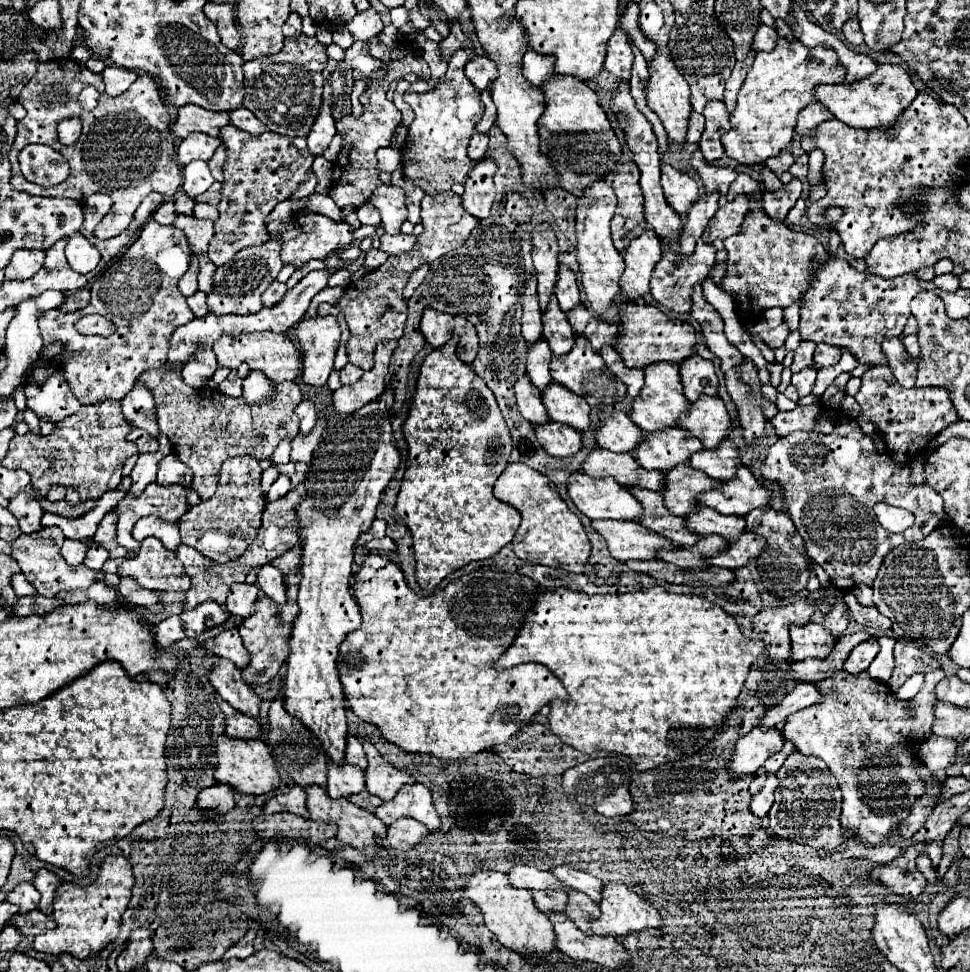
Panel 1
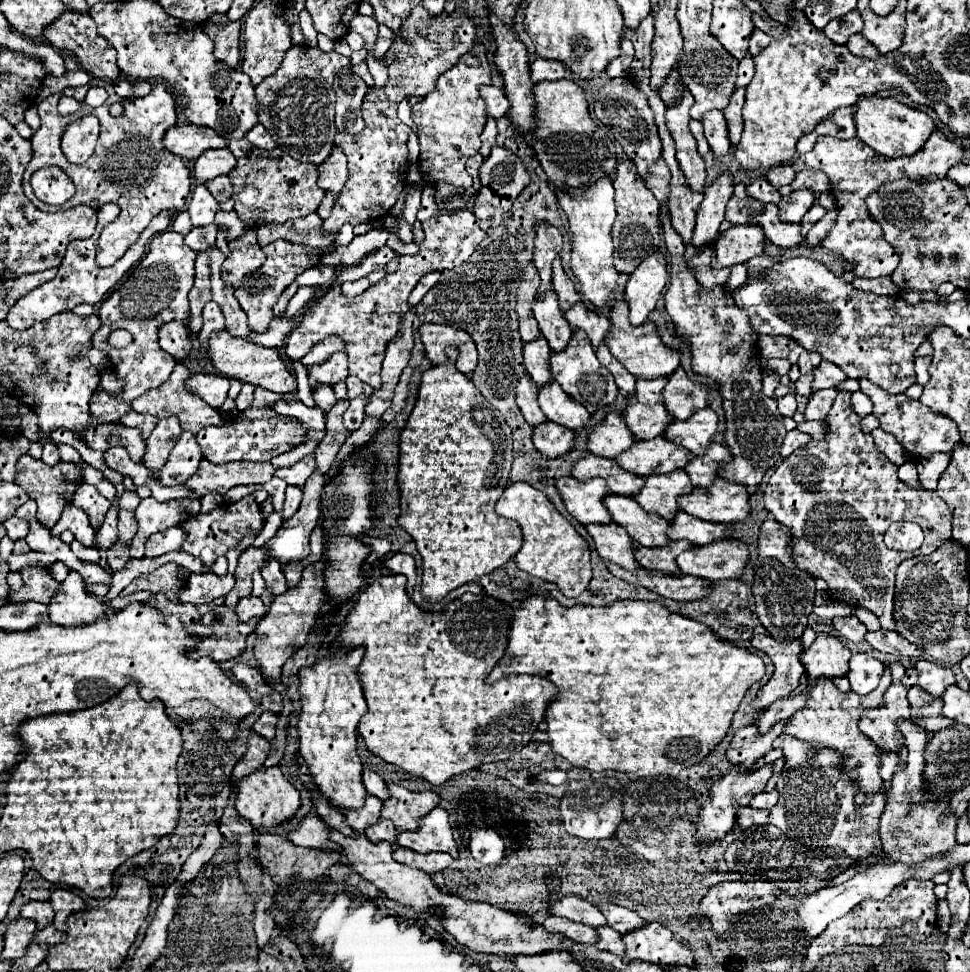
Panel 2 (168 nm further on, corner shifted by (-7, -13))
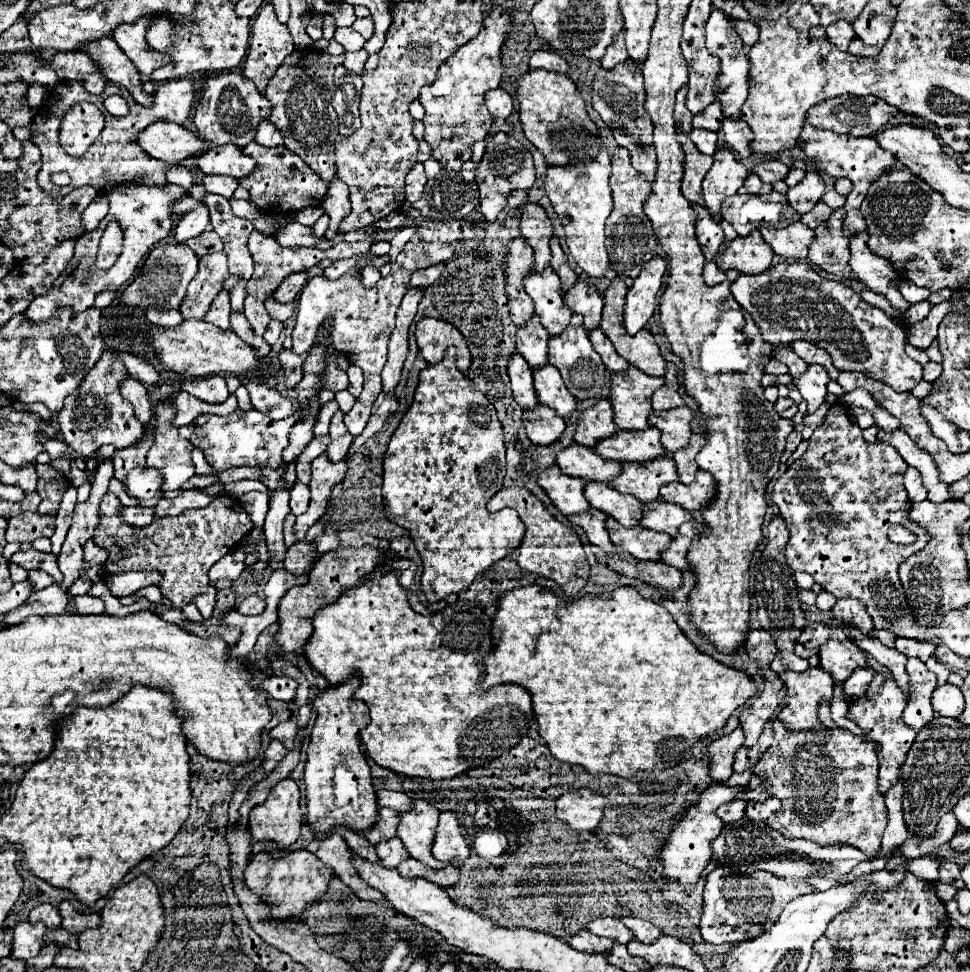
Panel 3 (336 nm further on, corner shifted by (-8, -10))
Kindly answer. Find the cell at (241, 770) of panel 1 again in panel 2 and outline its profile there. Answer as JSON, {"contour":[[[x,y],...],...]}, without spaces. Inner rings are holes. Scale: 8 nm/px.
{"contour":[[[268,767],[268,769],[258,769],[250,773],[248,777],[242,777],[232,783],[236,789],[236,811],[248,819],[254,827],[272,827],[278,825],[290,817],[294,817],[296,809],[300,807],[300,795],[296,787],[284,777],[280,767]]]}

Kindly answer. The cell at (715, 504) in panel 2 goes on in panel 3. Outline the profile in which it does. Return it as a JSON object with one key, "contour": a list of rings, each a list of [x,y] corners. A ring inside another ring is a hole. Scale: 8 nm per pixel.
{"contour":[[[699,470],[691,484],[671,482],[671,484],[663,484],[659,490],[661,500],[681,504],[689,512],[701,510],[701,506],[705,506],[713,498],[713,494],[715,494],[715,482],[713,476],[705,470]]]}

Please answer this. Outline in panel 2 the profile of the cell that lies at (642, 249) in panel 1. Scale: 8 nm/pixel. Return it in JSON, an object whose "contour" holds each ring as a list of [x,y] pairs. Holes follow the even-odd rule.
{"contour":[[[656,251],[644,259],[632,273],[626,285],[626,301],[630,307],[630,323],[640,325],[656,307],[656,301],[668,281],[666,257]]]}

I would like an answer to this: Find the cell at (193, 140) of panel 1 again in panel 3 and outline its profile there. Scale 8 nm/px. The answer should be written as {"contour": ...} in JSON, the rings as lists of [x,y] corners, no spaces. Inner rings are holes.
{"contour":[[[233,144],[209,148],[199,158],[199,170],[203,174],[221,174],[221,176],[233,176],[237,180],[247,178],[255,170],[255,160],[251,156],[245,156],[239,148]]]}

